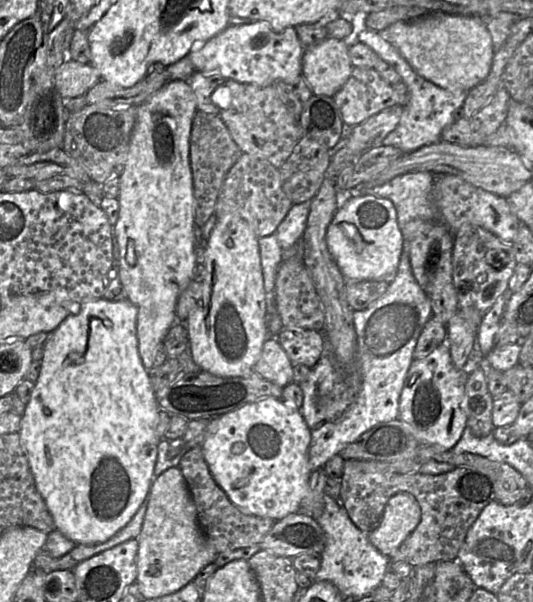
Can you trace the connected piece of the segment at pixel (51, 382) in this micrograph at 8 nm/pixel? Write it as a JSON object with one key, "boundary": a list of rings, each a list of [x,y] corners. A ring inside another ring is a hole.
{"boundary":[[[103,297],[83,302],[53,332],[45,343],[40,376],[31,399],[22,415],[20,438],[26,452],[36,487],[52,514],[58,531],[78,544],[96,544],[109,540],[124,528],[136,514],[149,494],[158,456],[157,425],[160,406],[153,389],[148,370],[144,367],[138,350],[138,308],[130,300],[110,301]]]}

